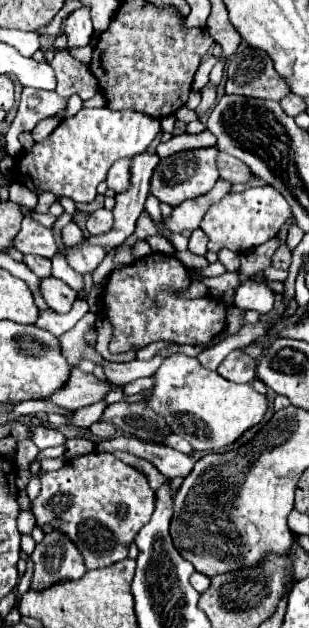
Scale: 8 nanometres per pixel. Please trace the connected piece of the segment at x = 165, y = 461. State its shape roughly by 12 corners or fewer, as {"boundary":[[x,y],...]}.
{"boundary":[[116,436],[98,452],[126,450],[166,478],[186,478],[194,460],[170,446]]}

